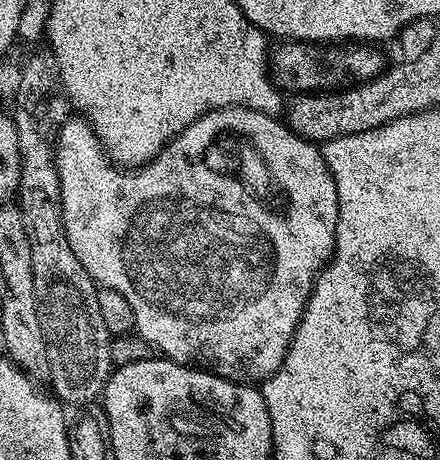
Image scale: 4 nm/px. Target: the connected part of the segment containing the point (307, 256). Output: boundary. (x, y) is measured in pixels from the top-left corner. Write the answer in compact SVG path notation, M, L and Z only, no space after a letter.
M238 108L213 109L207 115L195 119L195 123L191 123L171 142L171 144L166 145L165 150L163 150L154 161L150 161L149 164L140 167L118 167L110 161L108 153L106 153L105 148L101 146L101 141L95 135L95 131L90 127L88 121L80 115L73 115L62 125L57 135L56 162L59 183L61 184L61 218L65 224L67 239L71 243L71 251L75 251L79 263L83 263L87 275L91 275L98 286L119 291L119 295L123 295L127 299L127 303L131 303L131 311L135 317L136 332L143 340L153 345L156 352L160 354L162 358L175 361L179 365L188 365L195 369L204 369L206 373L213 373L217 377L222 377L228 381L236 381L238 383L263 383L270 375L277 371L277 368L283 363L283 359L287 355L289 344L293 341L297 325L301 322L301 317L305 313L305 307L309 304L309 296L313 294L313 290L317 284L317 277L320 275L322 269L329 264L333 255L333 249L337 245L337 218L339 217L339 203L341 200L337 198L335 179L327 167L325 156L323 156L320 148L318 148L314 142L304 141L297 133L292 133L290 131L289 126L285 124L284 120L278 119L276 116L267 113Z

